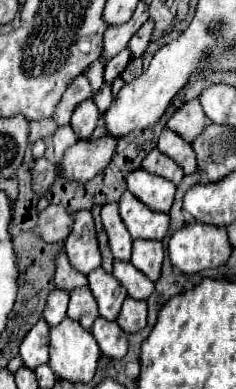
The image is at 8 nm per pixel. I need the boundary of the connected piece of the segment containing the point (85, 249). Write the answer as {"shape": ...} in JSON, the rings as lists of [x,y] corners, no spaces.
{"shape":[[[91,211],[75,213],[73,229],[65,241],[65,253],[71,265],[85,275],[101,265],[101,253],[95,237],[95,221]]]}

